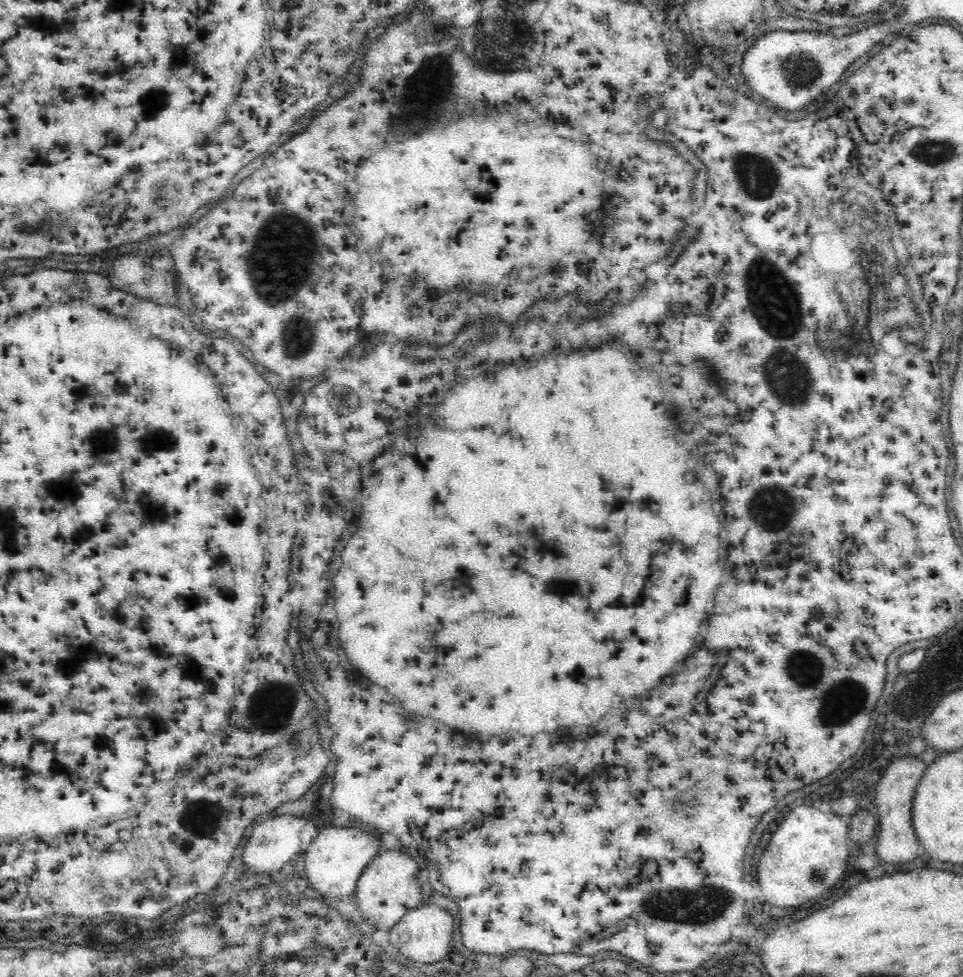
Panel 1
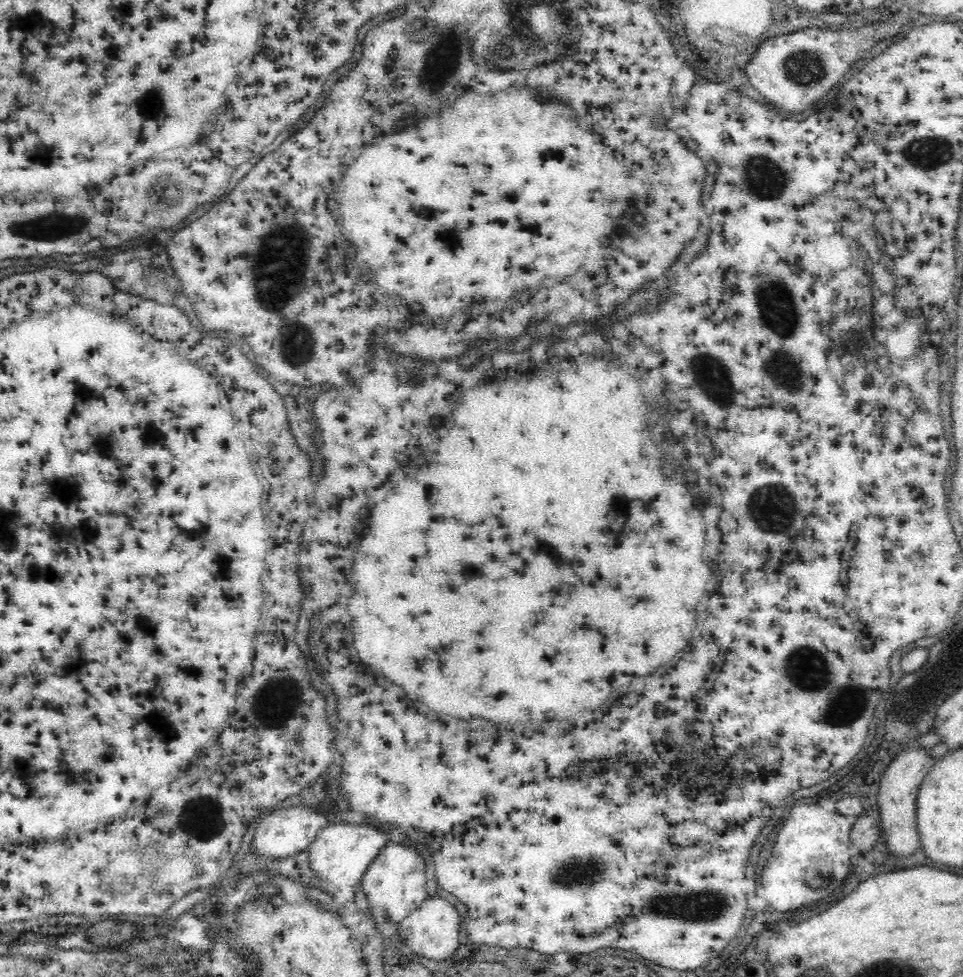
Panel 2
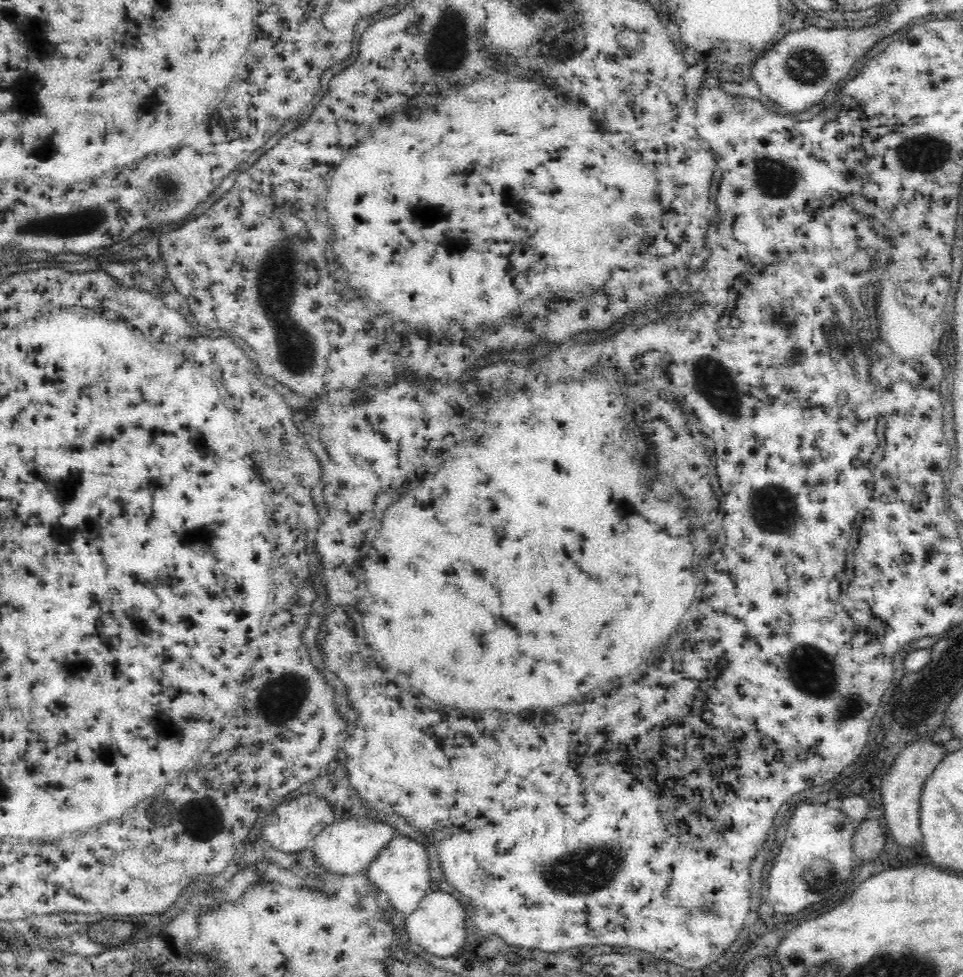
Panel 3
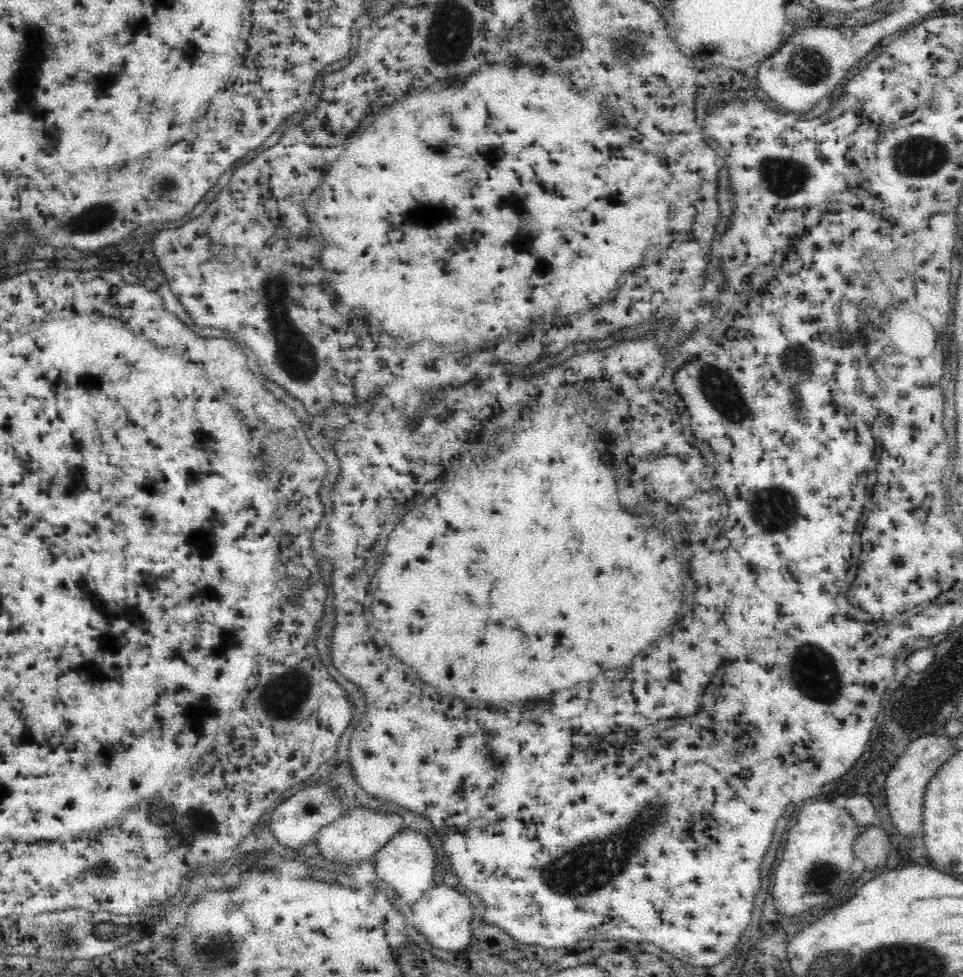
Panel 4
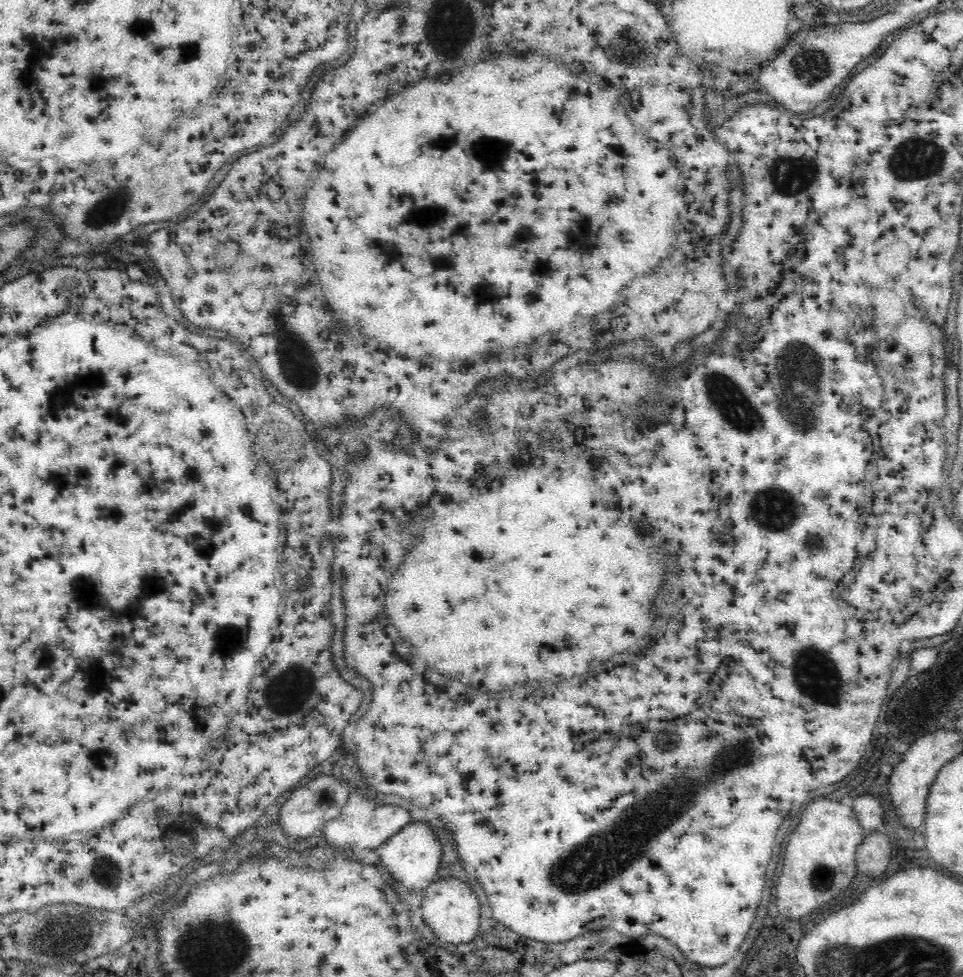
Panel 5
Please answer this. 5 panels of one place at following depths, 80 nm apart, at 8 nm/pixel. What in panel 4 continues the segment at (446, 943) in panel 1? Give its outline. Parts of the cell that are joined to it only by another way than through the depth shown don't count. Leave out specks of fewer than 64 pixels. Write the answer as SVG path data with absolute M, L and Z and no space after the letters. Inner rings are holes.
M446 886L430 887L420 900L417 900L412 906L412 924L414 928L428 938L432 946L438 946L440 950L448 952L458 952L464 950L470 944L470 920L472 920L472 906L468 898L452 888Z

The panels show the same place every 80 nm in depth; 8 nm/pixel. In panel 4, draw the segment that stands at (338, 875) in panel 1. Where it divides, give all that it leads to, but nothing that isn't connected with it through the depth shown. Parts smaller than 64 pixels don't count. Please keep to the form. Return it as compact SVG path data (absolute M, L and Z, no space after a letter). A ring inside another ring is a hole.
M354 807L344 812L338 820L323 826L317 832L314 843L316 850L320 850L320 854L328 860L328 867L348 867L374 857L376 852L402 830L402 818L398 814Z

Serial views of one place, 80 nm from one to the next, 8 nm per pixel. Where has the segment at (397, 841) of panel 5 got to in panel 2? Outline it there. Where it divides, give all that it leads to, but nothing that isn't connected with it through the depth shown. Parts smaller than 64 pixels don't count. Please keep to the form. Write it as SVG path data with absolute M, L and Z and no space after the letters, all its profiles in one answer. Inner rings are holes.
M400 840L397 844L388 841L376 858L368 865L359 883L370 904L376 904L388 920L398 923L409 912L416 910L427 899L426 876L424 876L424 860L409 843Z

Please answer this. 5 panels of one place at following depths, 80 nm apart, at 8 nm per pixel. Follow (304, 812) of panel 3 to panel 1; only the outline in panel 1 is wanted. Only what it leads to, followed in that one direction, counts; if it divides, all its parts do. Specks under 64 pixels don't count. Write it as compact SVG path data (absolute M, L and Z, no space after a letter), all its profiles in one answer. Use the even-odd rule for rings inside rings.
M276 816L270 818L258 826L254 826L254 832L250 840L242 848L242 863L248 871L256 874L268 874L274 870L284 868L296 854L303 854L314 840L321 828L320 821L307 817Z

